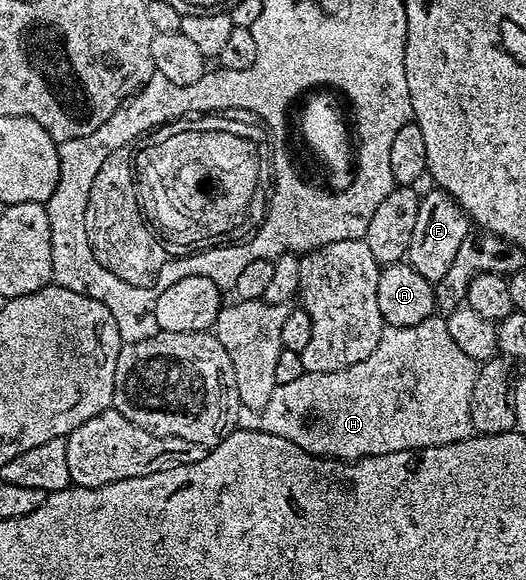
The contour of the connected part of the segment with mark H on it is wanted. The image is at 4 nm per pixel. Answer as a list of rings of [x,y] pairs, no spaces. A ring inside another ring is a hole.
[[[433,314],[426,322],[418,322],[418,326],[402,326],[401,328],[384,327],[382,338],[378,338],[378,347],[370,358],[362,358],[362,362],[354,362],[354,366],[346,366],[342,370],[333,372],[305,372],[302,378],[295,382],[277,384],[274,394],[270,394],[270,402],[262,406],[262,410],[250,410],[250,406],[240,406],[238,410],[237,429],[245,432],[265,432],[274,434],[278,438],[286,438],[294,442],[302,450],[306,450],[317,458],[331,458],[351,462],[360,460],[363,456],[381,456],[382,454],[394,454],[402,450],[414,450],[415,448],[437,448],[453,444],[459,440],[466,440],[473,435],[470,422],[470,394],[474,394],[474,382],[478,364],[471,356],[467,356],[456,341],[456,337],[448,332],[446,319]]]

